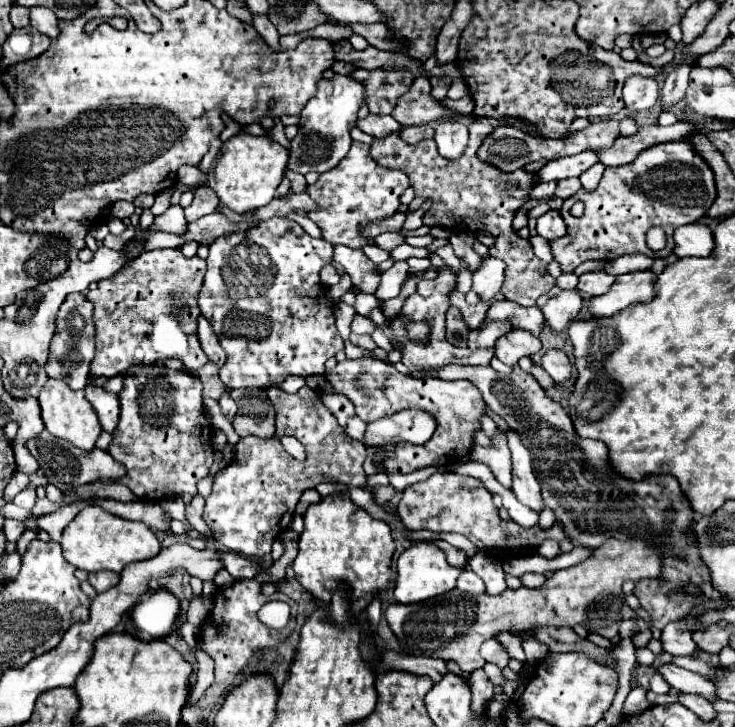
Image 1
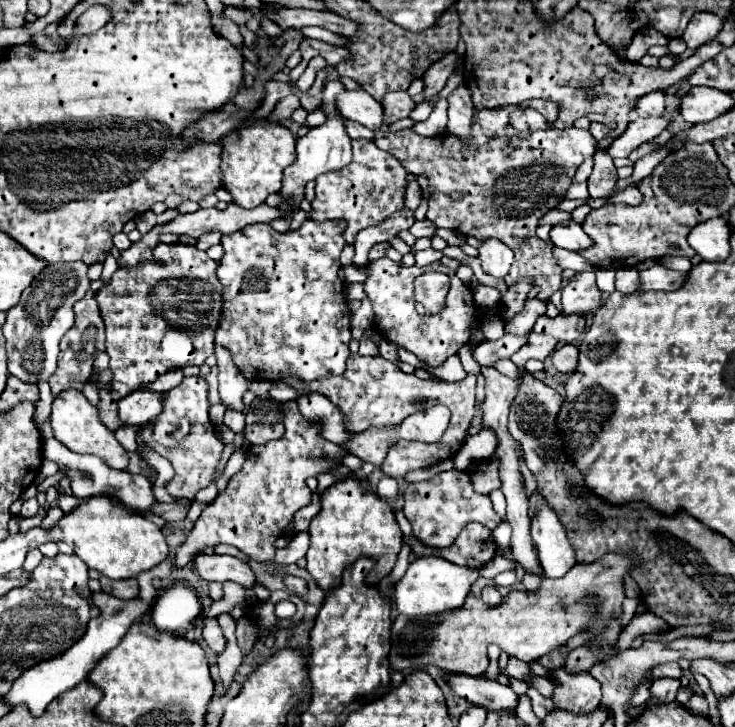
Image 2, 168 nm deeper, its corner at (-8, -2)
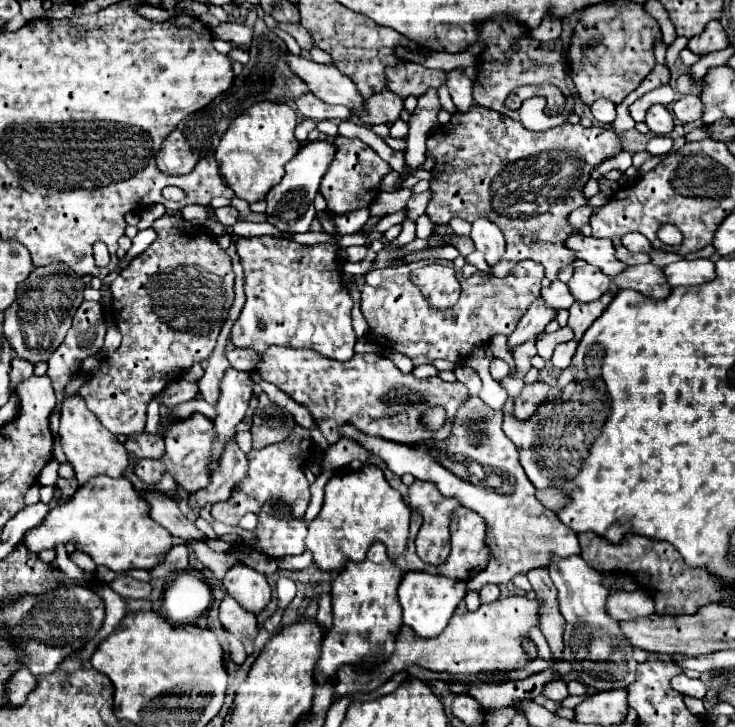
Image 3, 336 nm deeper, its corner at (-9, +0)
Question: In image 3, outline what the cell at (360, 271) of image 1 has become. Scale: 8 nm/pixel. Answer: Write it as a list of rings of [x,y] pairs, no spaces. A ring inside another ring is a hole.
[[[522,260],[504,278],[484,276],[482,272],[464,278],[460,268],[456,268],[462,296],[448,310],[430,306],[420,290],[412,284],[410,272],[410,264],[368,272],[366,286],[370,288],[362,288],[362,314],[370,326],[370,338],[376,344],[396,350],[408,356],[414,366],[420,366],[438,358],[460,364],[474,352],[476,346],[488,344],[492,336],[510,336],[528,306],[540,298],[544,266],[532,260]]]

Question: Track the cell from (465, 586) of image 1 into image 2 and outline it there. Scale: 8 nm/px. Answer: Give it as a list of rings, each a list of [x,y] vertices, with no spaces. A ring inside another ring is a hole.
[[[487,586],[487,588],[481,590],[481,600],[483,600],[485,604],[489,604],[489,606],[495,606],[495,604],[501,604],[501,594],[499,594],[497,588]]]

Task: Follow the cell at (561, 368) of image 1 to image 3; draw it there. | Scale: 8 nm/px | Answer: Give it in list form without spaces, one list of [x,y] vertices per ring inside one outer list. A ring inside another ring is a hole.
[[[570,340],[570,342],[566,342],[566,344],[558,344],[556,350],[554,350],[554,356],[550,358],[552,364],[554,364],[556,368],[560,368],[560,370],[568,368],[568,366],[570,366],[570,360],[572,360],[572,356],[574,356],[574,352],[576,352],[576,346],[578,346],[576,340]]]

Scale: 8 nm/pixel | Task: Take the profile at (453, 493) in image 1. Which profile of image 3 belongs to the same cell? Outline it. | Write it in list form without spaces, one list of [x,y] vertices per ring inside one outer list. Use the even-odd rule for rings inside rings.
[[[414,482],[408,490],[410,508],[422,512],[424,524],[416,536],[418,556],[426,564],[442,564],[450,554],[450,512],[460,504],[438,494],[436,486],[430,482]]]

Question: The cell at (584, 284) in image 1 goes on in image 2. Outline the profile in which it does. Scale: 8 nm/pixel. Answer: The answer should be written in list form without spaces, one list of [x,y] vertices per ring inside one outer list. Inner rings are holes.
[[[635,268],[617,270],[615,290],[623,292],[623,294],[633,294],[637,288],[639,288],[639,272]]]

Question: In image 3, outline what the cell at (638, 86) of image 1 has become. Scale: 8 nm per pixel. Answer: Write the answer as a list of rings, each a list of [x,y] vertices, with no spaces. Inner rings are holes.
[[[654,104],[646,114],[646,124],[656,136],[668,136],[674,130],[674,116],[666,106]]]

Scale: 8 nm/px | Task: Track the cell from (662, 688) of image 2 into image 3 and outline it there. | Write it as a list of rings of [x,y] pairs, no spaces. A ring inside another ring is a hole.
[[[678,674],[672,678],[672,688],[678,690],[684,696],[692,696],[692,698],[704,698],[706,696],[706,684],[702,680],[696,678],[688,678],[686,674]]]

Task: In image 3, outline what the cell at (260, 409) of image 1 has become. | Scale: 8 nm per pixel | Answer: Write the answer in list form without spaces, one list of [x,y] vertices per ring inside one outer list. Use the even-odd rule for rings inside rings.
[[[268,402],[264,408],[256,410],[252,418],[254,448],[264,448],[282,442],[290,436],[290,430],[294,430],[294,426],[296,422],[294,418],[290,418],[290,414]]]

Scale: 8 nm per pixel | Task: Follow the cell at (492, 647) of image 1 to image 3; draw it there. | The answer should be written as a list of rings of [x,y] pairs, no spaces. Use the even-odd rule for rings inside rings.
[[[558,680],[558,682],[550,682],[546,684],[544,692],[542,692],[546,698],[550,700],[556,700],[556,702],[562,702],[566,696],[568,696],[568,688],[566,688],[566,682]]]

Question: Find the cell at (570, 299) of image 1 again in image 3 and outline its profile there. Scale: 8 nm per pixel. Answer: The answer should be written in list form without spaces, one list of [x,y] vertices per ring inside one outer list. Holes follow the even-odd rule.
[[[578,266],[574,268],[574,276],[570,278],[568,286],[578,302],[594,302],[602,294],[610,290],[610,278],[598,270],[598,266]]]

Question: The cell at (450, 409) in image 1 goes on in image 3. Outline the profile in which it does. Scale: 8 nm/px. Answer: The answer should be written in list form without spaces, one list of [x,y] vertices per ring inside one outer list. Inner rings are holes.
[[[270,346],[258,362],[258,374],[266,382],[278,386],[290,398],[294,398],[296,402],[306,406],[310,410],[314,422],[318,424],[318,430],[324,434],[324,438],[330,444],[336,444],[340,440],[338,428],[346,422],[356,426],[364,434],[382,436],[386,440],[394,440],[394,442],[402,442],[402,444],[416,444],[426,438],[446,438],[450,434],[454,414],[462,406],[462,400],[468,396],[468,390],[462,382],[444,382],[438,376],[424,378],[424,380],[414,378],[412,374],[400,372],[390,358],[384,358],[378,354],[354,354],[348,362],[334,362],[330,358],[322,358],[322,354],[314,354],[314,350],[294,350],[290,346]],[[434,406],[442,406],[446,410],[446,422],[440,430],[428,432],[428,428],[422,426],[422,414],[424,414],[424,410],[434,408]]]

